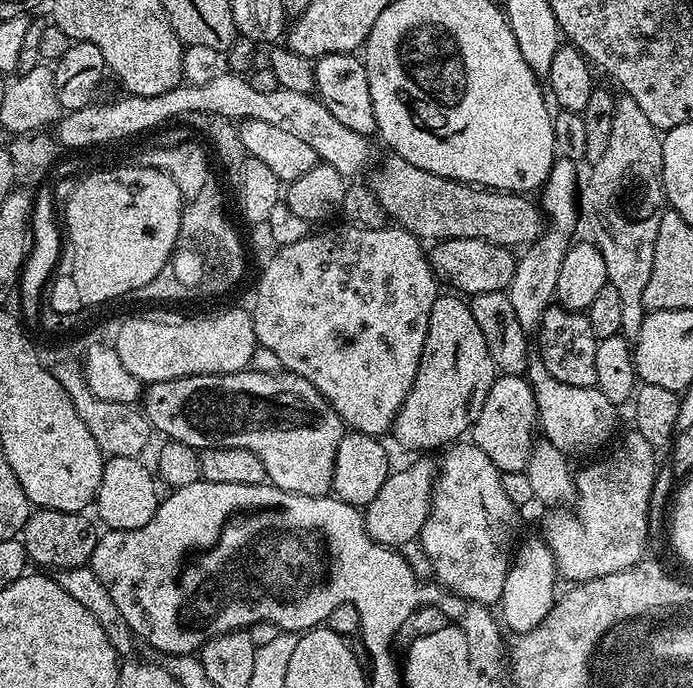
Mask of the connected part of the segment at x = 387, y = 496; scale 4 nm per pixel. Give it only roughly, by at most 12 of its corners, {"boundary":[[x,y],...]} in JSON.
{"boundary":[[438,464],[389,471],[364,525],[387,548],[417,539]]}

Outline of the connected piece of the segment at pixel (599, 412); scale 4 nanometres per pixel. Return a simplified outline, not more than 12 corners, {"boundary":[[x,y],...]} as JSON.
{"boundary":[[536,354],[526,379],[543,439],[575,458],[611,438],[602,390],[558,382]]}

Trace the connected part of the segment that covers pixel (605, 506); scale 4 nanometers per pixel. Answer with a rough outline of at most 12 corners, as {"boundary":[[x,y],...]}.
{"boundary":[[629,434],[574,476],[542,539],[568,582],[640,563],[657,449]]}

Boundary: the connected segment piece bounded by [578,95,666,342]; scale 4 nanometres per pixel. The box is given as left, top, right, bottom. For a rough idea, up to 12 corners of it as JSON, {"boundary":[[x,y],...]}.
{"boundary":[[616,102],[578,212],[638,338],[666,210],[661,133]]}

